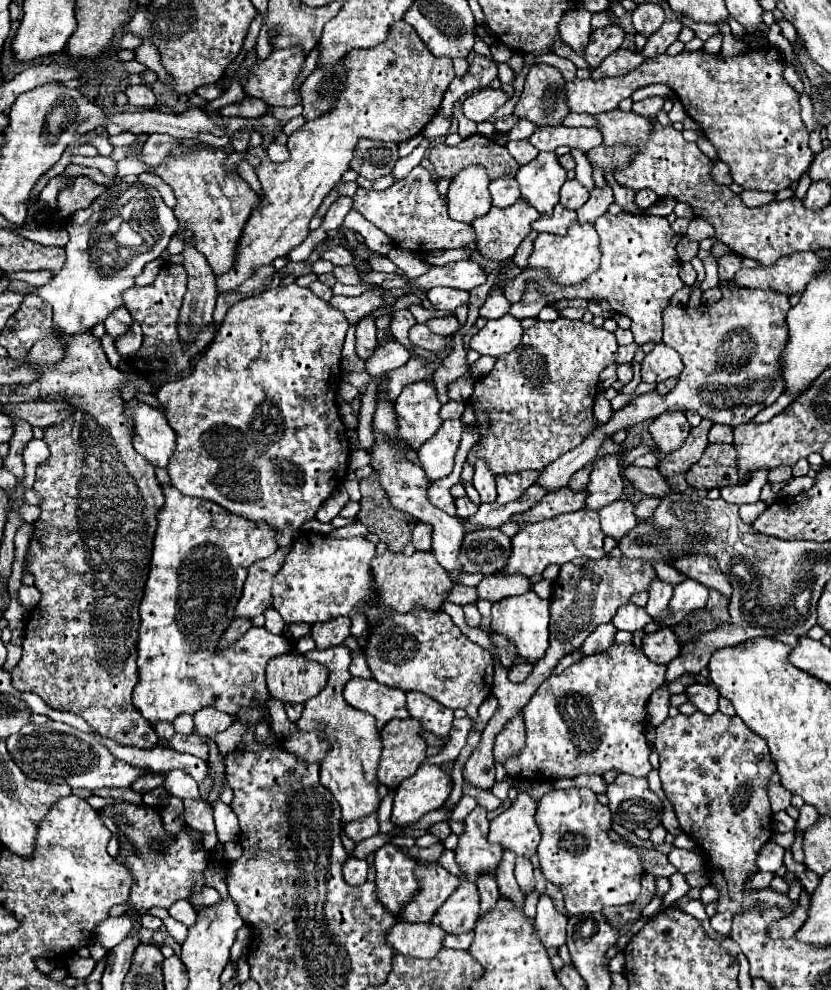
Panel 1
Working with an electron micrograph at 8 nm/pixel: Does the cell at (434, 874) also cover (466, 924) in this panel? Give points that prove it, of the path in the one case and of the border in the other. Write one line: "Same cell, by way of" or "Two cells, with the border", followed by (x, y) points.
Two cells, with the border (431, 922), (434, 913), (437, 913), (437, 910), (446, 902), (446, 899), (458, 889), (462, 879)

